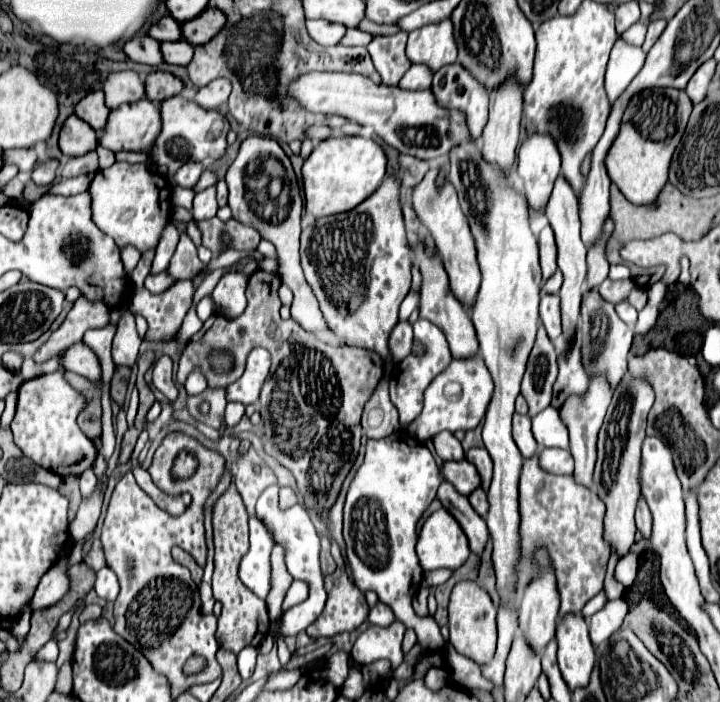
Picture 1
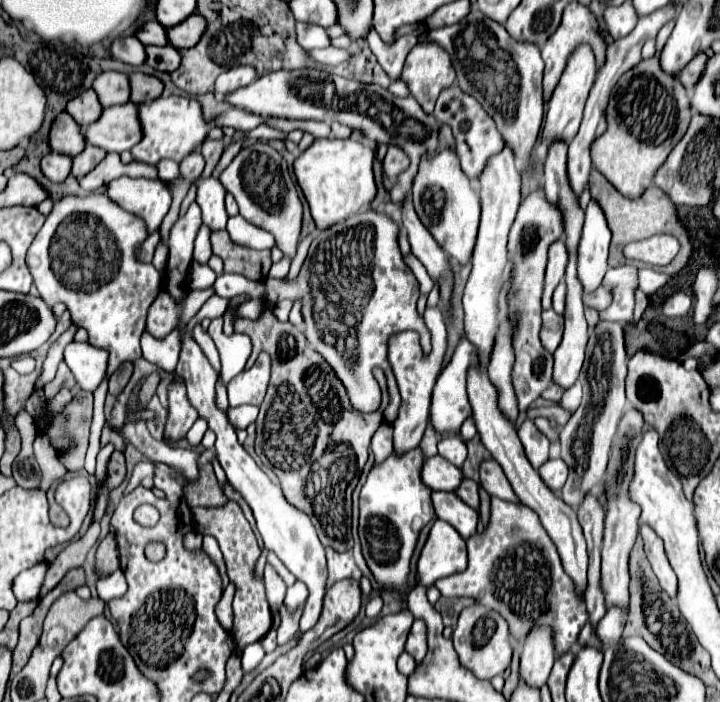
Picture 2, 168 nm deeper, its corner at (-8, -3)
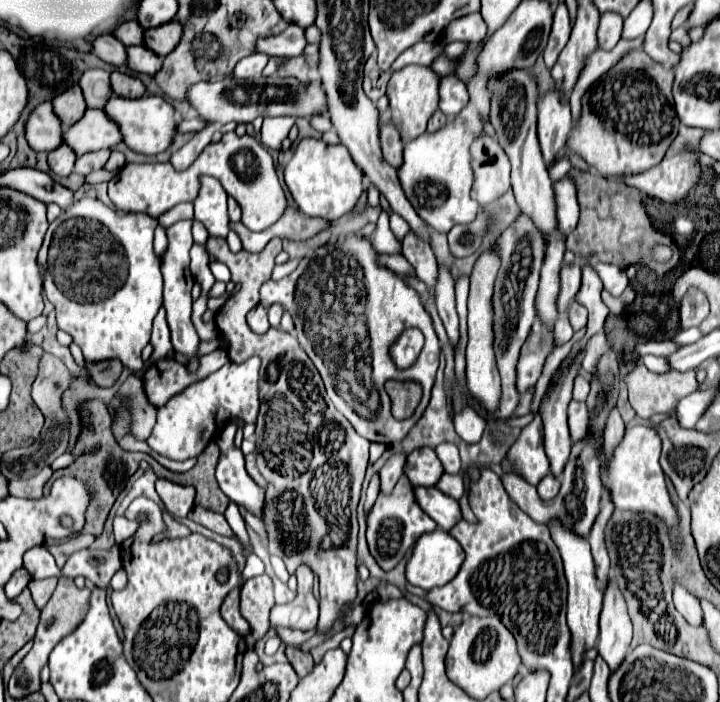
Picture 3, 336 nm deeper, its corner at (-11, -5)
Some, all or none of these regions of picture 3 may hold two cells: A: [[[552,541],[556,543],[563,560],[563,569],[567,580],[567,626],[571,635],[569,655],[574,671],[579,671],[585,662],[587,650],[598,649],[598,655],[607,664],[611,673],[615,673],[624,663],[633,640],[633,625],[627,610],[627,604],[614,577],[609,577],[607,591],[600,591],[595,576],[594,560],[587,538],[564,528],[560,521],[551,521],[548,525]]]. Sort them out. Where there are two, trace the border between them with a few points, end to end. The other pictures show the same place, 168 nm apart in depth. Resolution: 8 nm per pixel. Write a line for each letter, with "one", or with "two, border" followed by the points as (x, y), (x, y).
A: two, border (603, 592), (598, 619), (595, 646)

